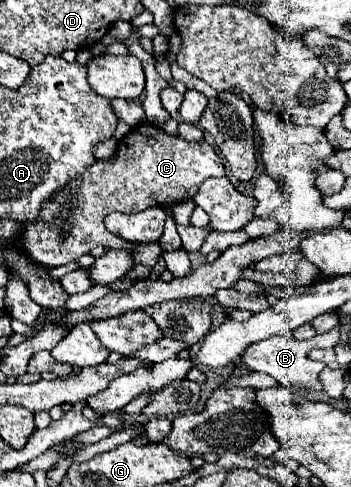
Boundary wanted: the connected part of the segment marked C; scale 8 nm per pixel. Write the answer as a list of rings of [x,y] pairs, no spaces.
[[[141,124],[137,128],[133,128],[117,146],[117,154],[113,156],[111,162],[103,162],[97,160],[79,180],[73,180],[71,184],[67,184],[61,194],[57,194],[53,200],[49,200],[43,210],[41,216],[35,224],[25,224],[23,230],[23,240],[21,246],[25,248],[25,252],[39,264],[45,266],[63,266],[71,260],[81,258],[83,254],[91,252],[95,246],[107,246],[111,250],[123,249],[133,252],[135,258],[135,266],[138,264],[147,264],[147,266],[155,266],[159,256],[163,250],[158,242],[150,244],[134,244],[126,242],[121,238],[111,236],[105,226],[103,226],[103,218],[109,212],[141,212],[145,208],[151,206],[163,206],[163,204],[177,204],[183,200],[189,200],[197,194],[201,182],[205,178],[211,176],[225,176],[225,166],[223,166],[223,158],[207,144],[207,142],[187,142],[181,136],[169,136],[165,134],[161,128],[153,126],[153,124]]]

